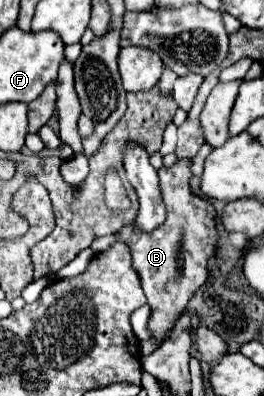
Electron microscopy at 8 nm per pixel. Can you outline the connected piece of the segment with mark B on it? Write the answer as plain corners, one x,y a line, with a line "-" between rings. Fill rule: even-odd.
177,160
171,168
159,168
159,188
161,198
167,210
167,218
163,226
153,232
141,232
133,224
125,224
115,232
119,242
125,242
131,250
133,268
139,274
143,292
147,296
147,304
151,306
151,318
147,322
147,330
157,346
167,340
171,326
175,326
179,314
187,310
189,298
197,292
197,288
207,280
207,260
215,254
217,244
217,228
215,228
215,210
209,200
195,196
189,188
191,178
189,160

